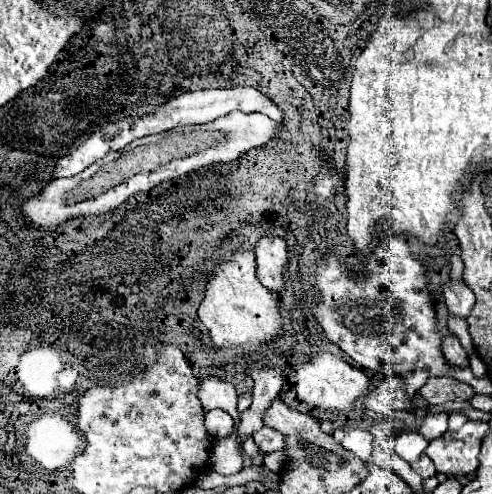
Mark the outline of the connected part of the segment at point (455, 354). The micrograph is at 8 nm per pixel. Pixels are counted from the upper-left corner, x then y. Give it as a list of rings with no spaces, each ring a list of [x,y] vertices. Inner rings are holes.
[[[449,334],[443,340],[443,356],[445,356],[445,360],[447,360],[449,366],[461,366],[461,368],[469,366],[469,358],[467,358],[465,350],[461,348],[459,338],[453,336],[453,334]]]

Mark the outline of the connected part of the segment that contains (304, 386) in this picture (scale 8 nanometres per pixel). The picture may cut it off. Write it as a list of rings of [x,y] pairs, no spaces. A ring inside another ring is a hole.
[[[313,354],[313,358],[309,362],[305,362],[303,366],[297,368],[297,398],[305,404],[309,404],[311,408],[321,408],[321,410],[331,410],[335,414],[345,414],[349,416],[353,412],[353,408],[357,406],[357,400],[365,398],[373,384],[371,378],[349,366],[345,360],[333,356],[333,354]]]

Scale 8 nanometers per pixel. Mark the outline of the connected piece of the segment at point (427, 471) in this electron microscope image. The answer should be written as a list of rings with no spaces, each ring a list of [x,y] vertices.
[[[423,454],[421,458],[419,458],[419,462],[415,462],[415,464],[411,464],[411,468],[421,476],[421,478],[431,478],[431,476],[435,476],[435,466],[433,466],[433,460],[427,456],[427,454]]]

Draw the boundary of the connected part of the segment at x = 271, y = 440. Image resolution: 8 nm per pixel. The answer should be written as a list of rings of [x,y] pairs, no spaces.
[[[263,426],[259,432],[255,432],[255,434],[253,434],[253,440],[255,440],[255,444],[259,446],[259,450],[265,452],[265,454],[285,448],[285,438],[283,438],[277,430],[267,428],[267,426]]]

